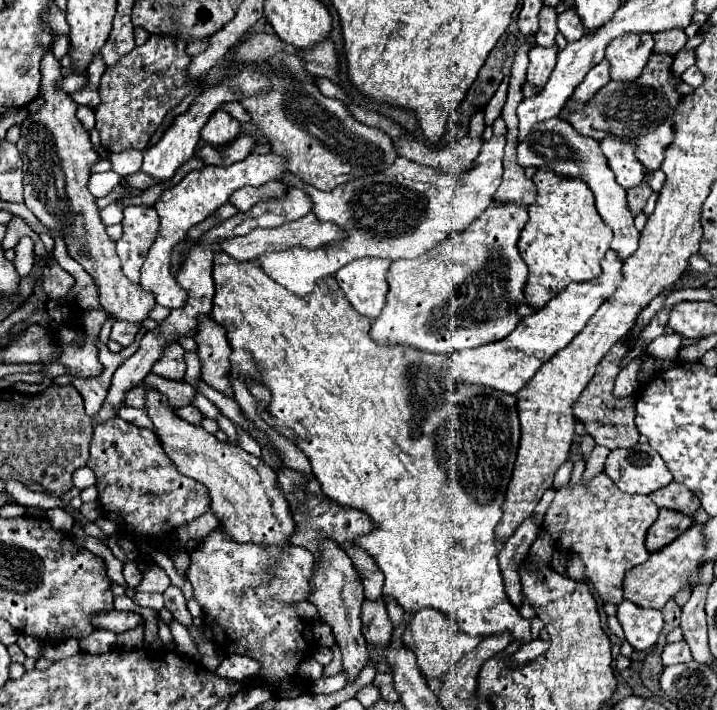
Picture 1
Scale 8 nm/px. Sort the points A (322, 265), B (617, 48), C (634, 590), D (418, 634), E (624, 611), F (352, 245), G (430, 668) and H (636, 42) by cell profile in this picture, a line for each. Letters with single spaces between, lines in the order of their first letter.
A F
B H
C
D G
E

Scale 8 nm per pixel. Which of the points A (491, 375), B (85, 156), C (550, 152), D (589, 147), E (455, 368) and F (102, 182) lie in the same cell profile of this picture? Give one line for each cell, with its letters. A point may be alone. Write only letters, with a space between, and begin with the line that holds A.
A E
B
C D
F

